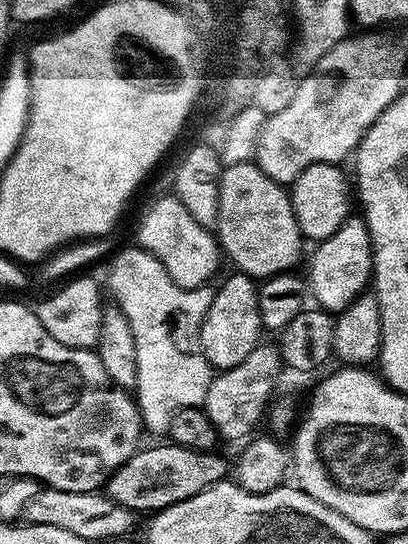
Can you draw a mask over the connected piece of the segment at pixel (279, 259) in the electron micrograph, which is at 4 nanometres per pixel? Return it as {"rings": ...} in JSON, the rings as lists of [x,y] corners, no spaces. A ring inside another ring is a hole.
{"rings":[[[254,162],[230,164],[221,171],[218,186],[218,222],[214,229],[223,255],[237,264],[239,271],[253,278],[277,276],[283,272],[293,271],[300,260],[300,227],[294,218],[294,206],[289,189],[274,182]]]}

